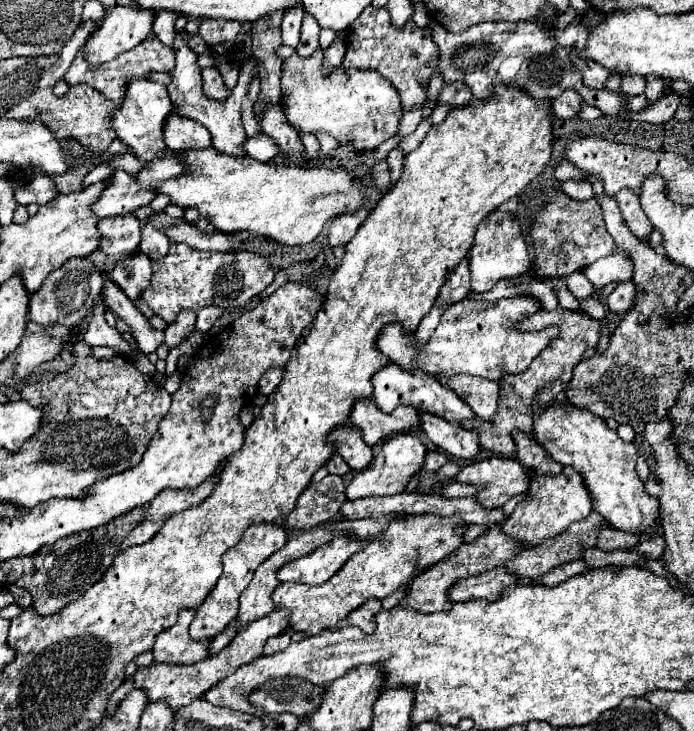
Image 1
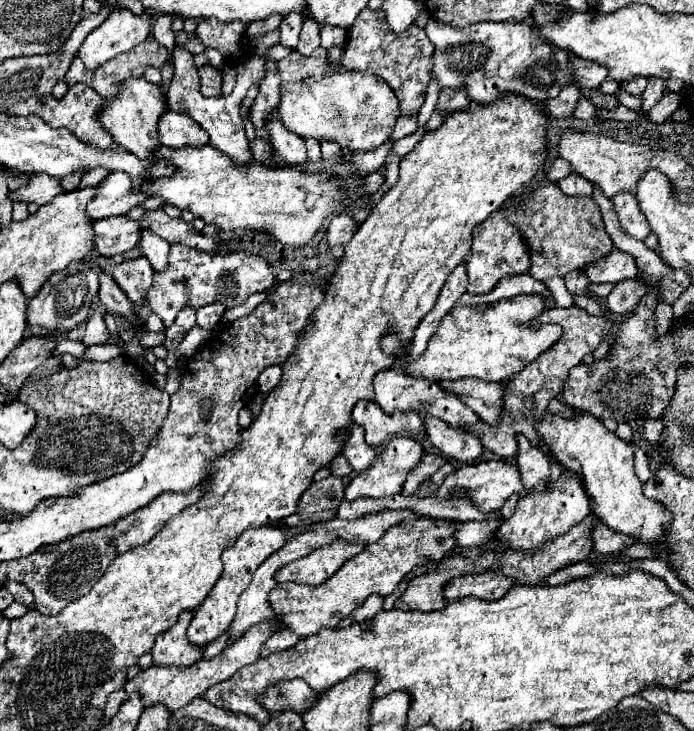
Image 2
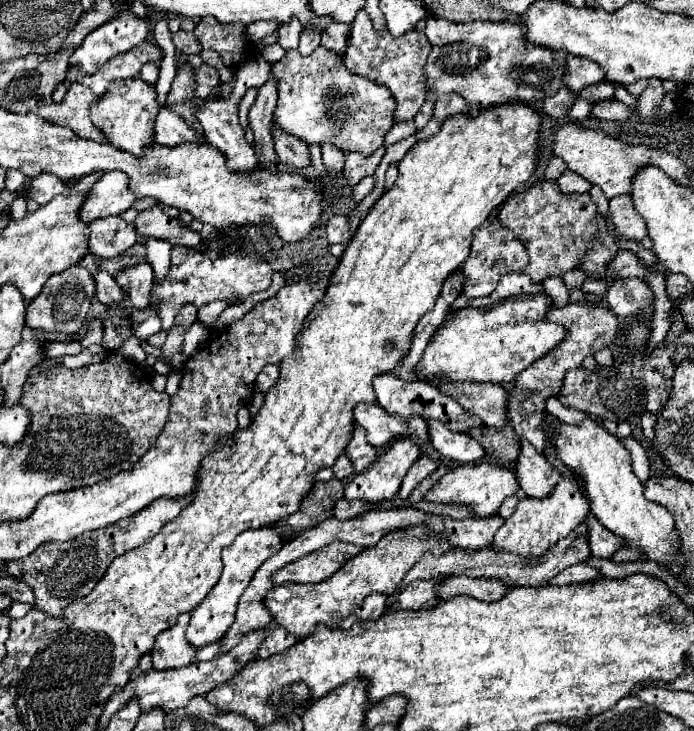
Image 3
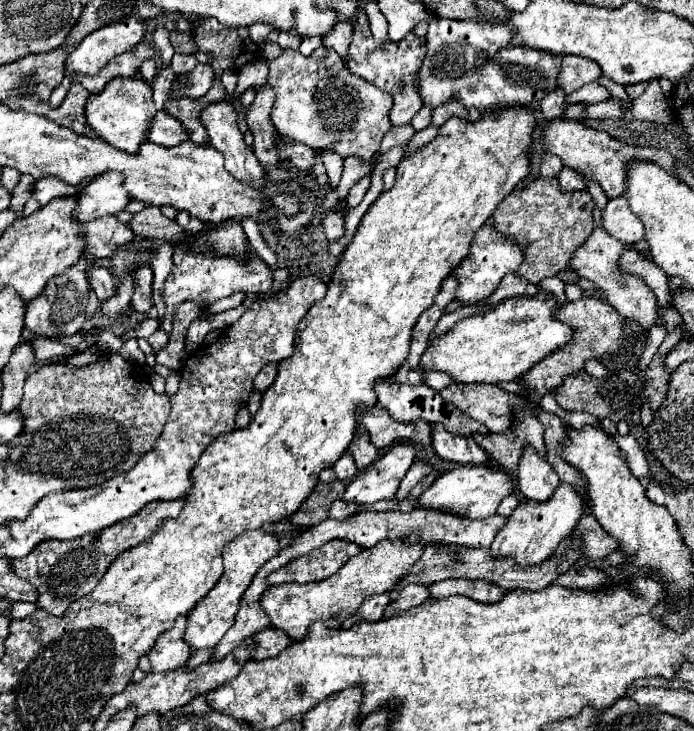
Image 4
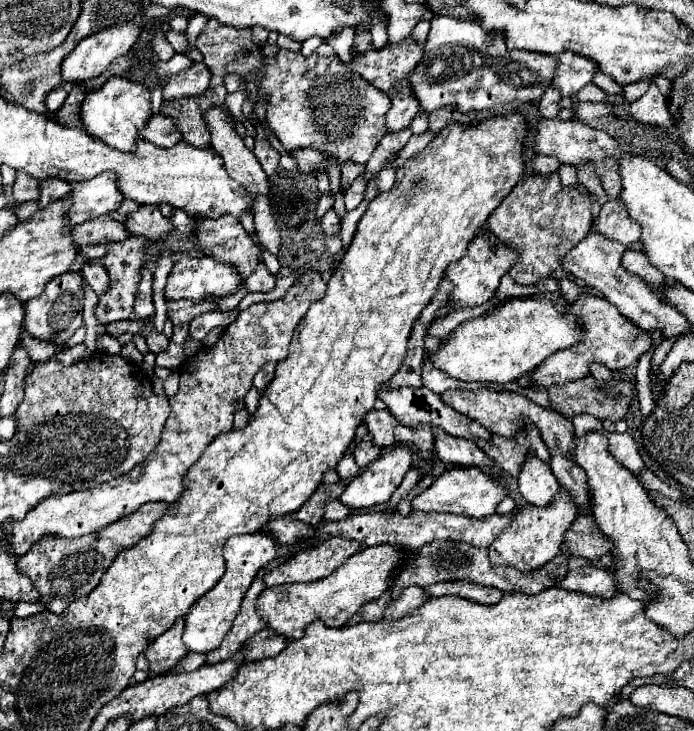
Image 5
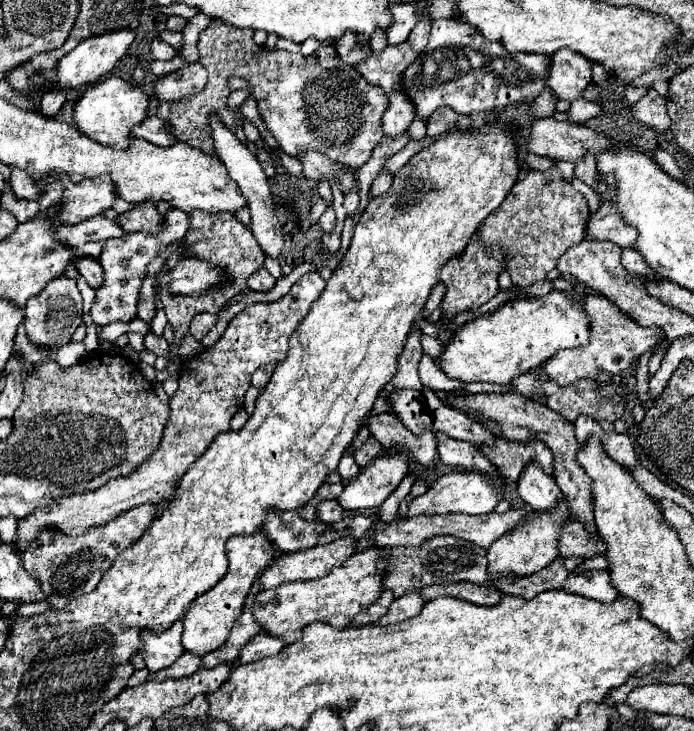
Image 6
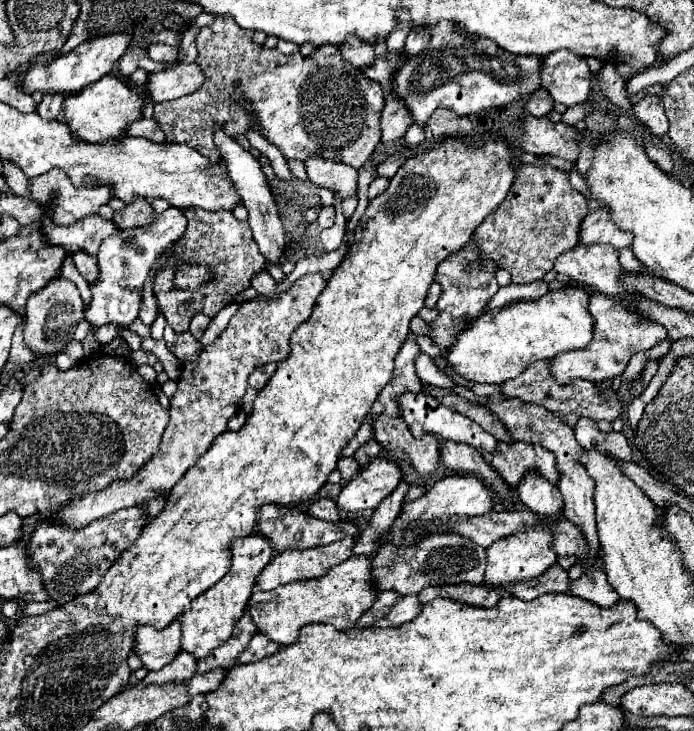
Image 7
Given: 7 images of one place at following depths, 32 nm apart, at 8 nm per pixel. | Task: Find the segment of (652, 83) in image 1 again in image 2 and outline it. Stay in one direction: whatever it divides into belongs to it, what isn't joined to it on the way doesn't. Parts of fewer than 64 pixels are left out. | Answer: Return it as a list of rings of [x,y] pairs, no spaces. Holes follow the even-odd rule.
[[[648,78],[648,86],[642,92],[642,106],[640,106],[640,114],[648,114],[664,96],[664,80],[662,78]]]

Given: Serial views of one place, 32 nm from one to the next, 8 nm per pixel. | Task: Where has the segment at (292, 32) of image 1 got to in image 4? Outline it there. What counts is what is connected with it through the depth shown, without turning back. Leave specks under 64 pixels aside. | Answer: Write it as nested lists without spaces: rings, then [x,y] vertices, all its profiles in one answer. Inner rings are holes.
[[[280,32],[280,36],[278,36],[276,42],[280,44],[282,50],[286,50],[286,48],[298,50],[300,48],[300,40],[296,40],[296,36],[292,36],[292,32]]]

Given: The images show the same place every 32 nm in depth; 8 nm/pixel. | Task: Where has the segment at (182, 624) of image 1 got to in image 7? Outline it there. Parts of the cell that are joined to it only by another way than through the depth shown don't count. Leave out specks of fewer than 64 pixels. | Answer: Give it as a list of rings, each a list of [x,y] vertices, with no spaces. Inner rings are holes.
[[[176,620],[162,630],[138,624],[134,638],[134,652],[148,670],[164,668],[180,652],[180,624]]]

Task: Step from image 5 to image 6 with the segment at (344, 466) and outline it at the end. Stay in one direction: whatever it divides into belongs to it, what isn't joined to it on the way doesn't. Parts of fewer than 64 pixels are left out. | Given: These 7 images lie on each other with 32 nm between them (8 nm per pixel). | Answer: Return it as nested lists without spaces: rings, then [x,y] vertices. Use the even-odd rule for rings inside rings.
[[[344,454],[344,456],[340,458],[340,464],[338,464],[338,474],[342,476],[342,480],[352,480],[358,472],[360,472],[360,466],[356,464],[354,456]]]

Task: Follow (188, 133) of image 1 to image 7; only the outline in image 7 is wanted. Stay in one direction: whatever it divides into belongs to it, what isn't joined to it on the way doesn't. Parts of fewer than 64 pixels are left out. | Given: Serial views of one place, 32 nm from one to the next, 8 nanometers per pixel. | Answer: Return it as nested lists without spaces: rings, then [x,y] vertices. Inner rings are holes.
[[[136,120],[132,124],[128,124],[128,128],[124,130],[126,136],[142,136],[148,138],[152,142],[164,142],[164,132],[160,132],[156,120]]]

